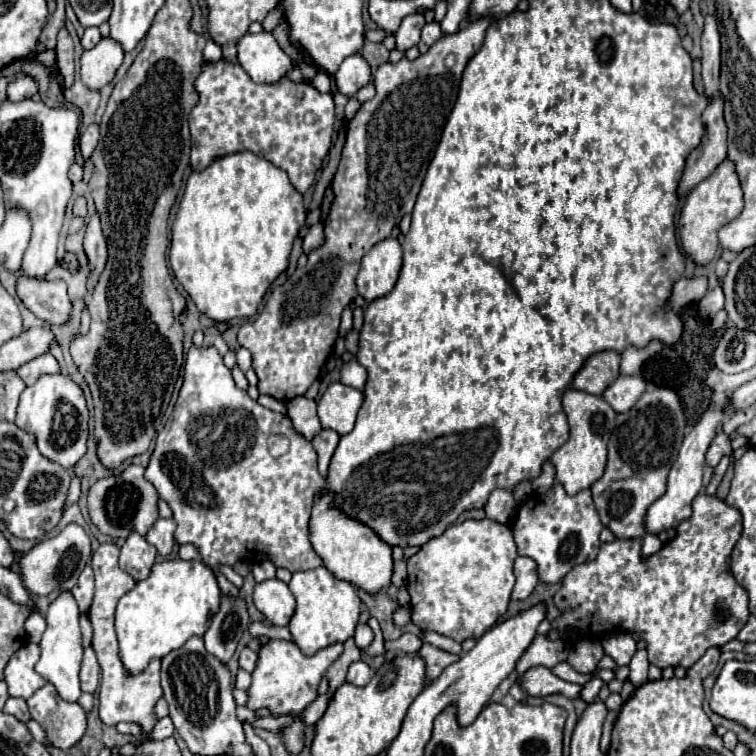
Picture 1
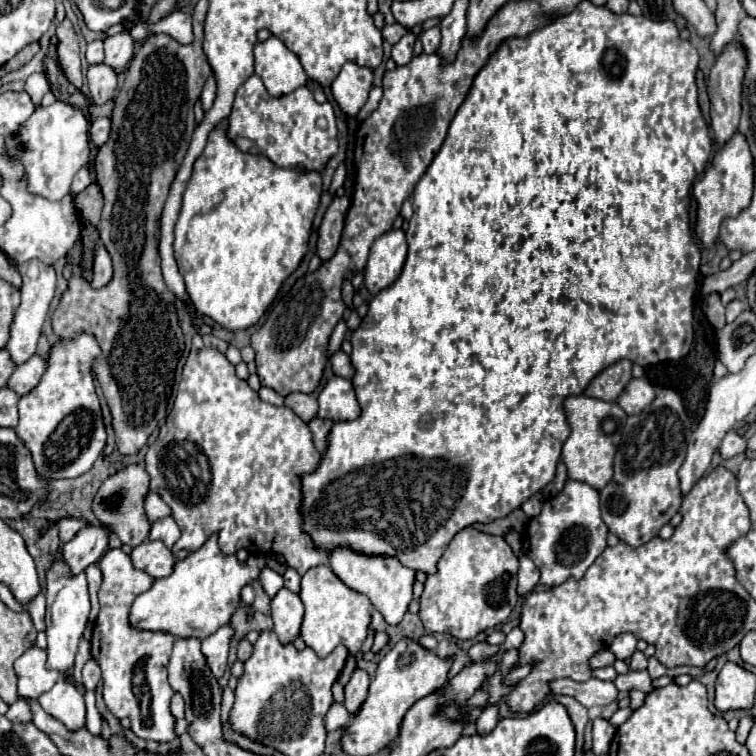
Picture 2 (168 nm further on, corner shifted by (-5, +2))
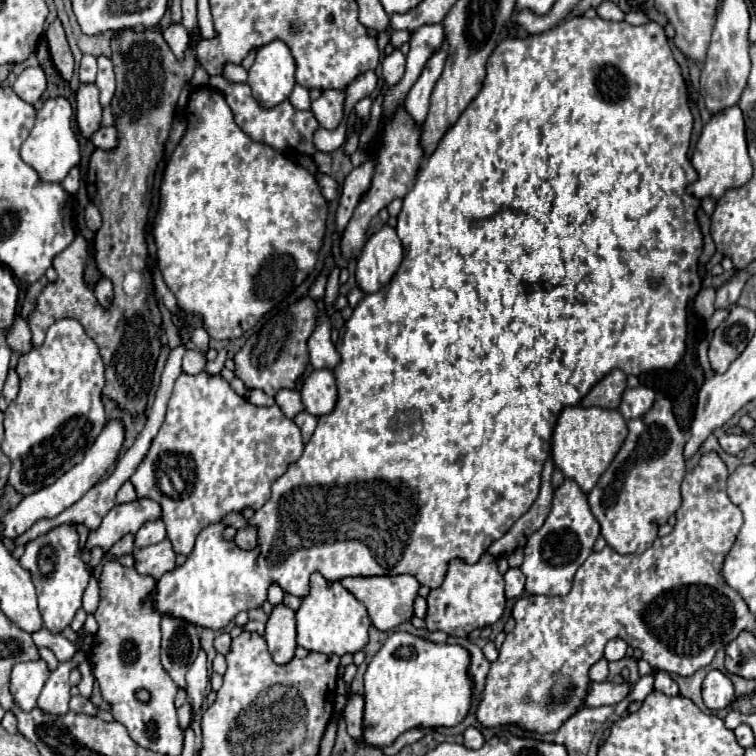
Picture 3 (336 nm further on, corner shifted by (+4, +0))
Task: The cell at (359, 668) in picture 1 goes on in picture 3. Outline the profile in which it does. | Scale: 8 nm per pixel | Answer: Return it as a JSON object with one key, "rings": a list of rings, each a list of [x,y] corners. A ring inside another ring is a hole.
{"rings":[[[358,693],[348,695],[348,703],[342,711],[342,717],[346,721],[348,733],[352,739],[360,739],[362,735],[362,713],[364,713],[364,699]]]}

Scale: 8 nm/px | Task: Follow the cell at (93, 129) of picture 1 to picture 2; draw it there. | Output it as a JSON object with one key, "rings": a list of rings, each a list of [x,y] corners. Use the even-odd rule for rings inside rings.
{"rings":[[[99,117],[91,123],[91,141],[101,147],[103,143],[107,143],[109,139],[109,131],[111,131],[111,119],[107,117]]]}

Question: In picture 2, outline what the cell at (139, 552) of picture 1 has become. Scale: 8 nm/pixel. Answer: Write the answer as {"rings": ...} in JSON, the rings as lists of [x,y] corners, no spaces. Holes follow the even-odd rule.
{"rings":[[[143,541],[133,549],[131,561],[137,569],[147,571],[155,579],[171,575],[175,565],[175,557],[163,541]]]}

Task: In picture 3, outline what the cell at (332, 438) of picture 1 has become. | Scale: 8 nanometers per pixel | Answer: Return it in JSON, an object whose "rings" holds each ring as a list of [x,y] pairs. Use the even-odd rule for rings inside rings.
{"rings":[[[302,411],[302,413],[298,413],[298,415],[294,417],[294,423],[300,427],[304,443],[308,443],[308,441],[310,441],[310,437],[312,437],[312,433],[314,433],[314,429],[316,429],[316,425],[318,425],[318,419],[316,419],[314,415],[310,415],[310,413]]]}

